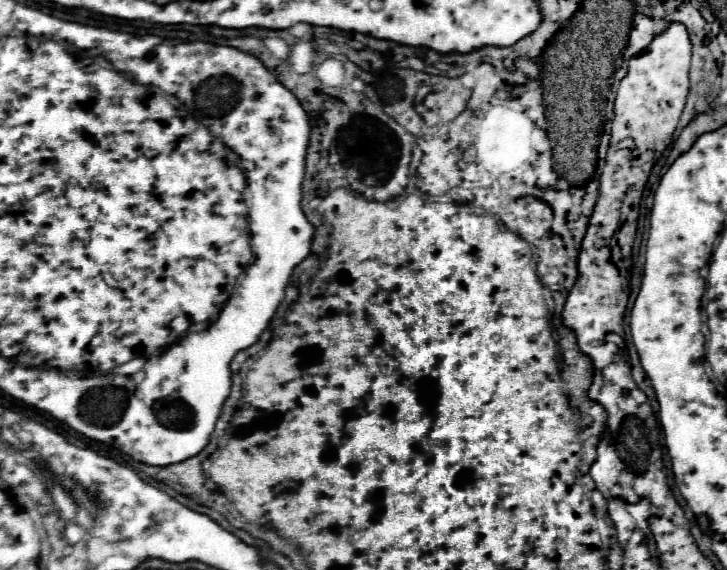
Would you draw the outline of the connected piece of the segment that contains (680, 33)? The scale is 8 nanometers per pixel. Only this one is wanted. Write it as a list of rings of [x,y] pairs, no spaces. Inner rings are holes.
[[[668,22],[668,28],[654,36],[644,54],[630,58],[628,74],[622,78],[614,100],[612,144],[618,144],[624,138],[634,138],[636,148],[652,148],[654,156],[662,154],[662,150],[670,144],[686,104],[690,86],[690,50],[692,44],[686,26],[680,22]]]

